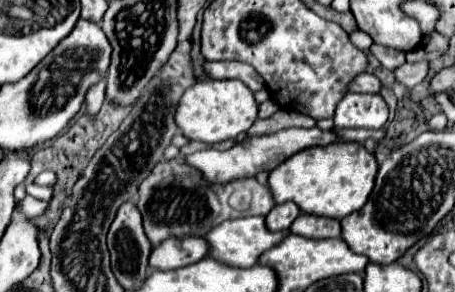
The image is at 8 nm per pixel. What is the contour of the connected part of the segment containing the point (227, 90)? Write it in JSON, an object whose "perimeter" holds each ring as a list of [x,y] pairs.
{"perimeter":[[[237,79],[197,81],[183,93],[175,109],[175,121],[183,135],[191,141],[203,143],[219,143],[231,137],[239,137],[239,133],[245,133],[255,123],[255,119],[257,103],[253,99],[253,91]]]}

